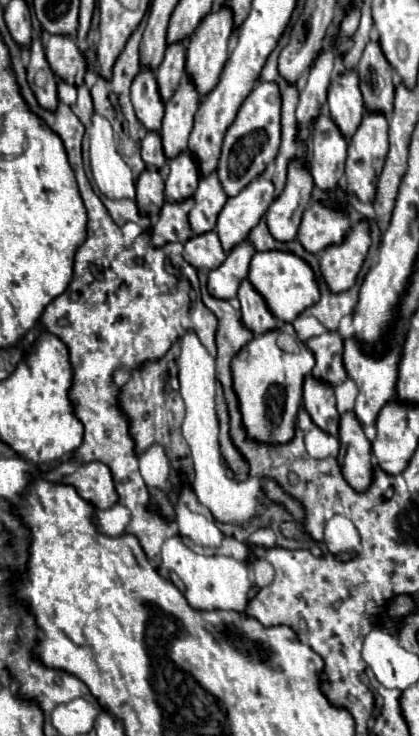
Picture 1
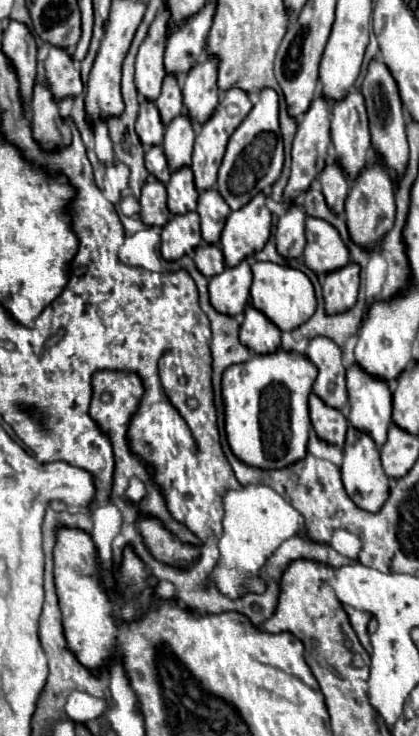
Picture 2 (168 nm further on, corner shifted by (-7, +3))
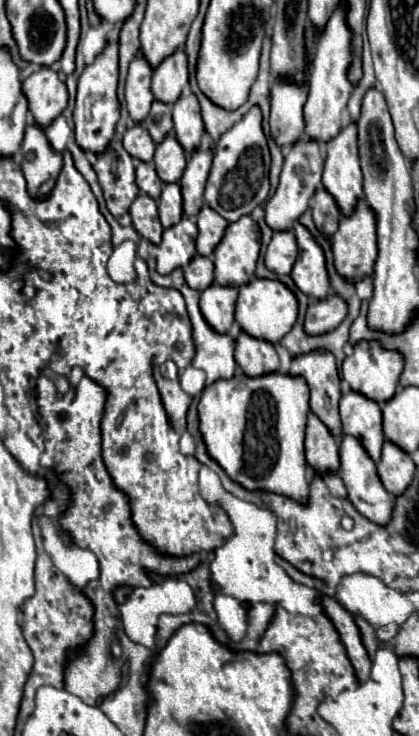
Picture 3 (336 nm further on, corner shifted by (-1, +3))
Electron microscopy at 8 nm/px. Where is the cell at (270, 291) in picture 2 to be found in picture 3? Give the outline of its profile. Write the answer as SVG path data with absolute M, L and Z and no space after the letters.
M253 277L247 285L239 287L235 319L239 321L243 331L251 331L251 335L255 335L257 339L271 339L271 343L277 343L295 325L297 309L297 297L285 283L277 279Z

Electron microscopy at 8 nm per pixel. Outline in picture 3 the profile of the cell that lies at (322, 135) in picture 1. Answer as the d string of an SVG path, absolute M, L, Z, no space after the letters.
M319 185L313 199L309 201L311 209L313 209L313 221L315 225L325 233L325 235L333 235L337 231L337 223L339 223L339 217L341 217L341 211L333 199L333 195L323 187Z

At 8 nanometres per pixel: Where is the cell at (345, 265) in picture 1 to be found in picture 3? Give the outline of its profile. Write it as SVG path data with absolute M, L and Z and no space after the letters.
M327 295L325 299L315 299L307 309L305 327L311 335L321 335L323 331L331 331L337 327L347 315L347 303L339 295Z

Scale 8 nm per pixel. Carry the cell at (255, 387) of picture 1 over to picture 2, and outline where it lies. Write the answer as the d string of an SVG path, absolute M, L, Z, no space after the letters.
M283 349L269 355L251 355L247 363L231 365L221 381L225 405L227 443L249 467L281 469L297 459L305 459L309 441L309 393L317 377L315 365L305 355L293 355Z

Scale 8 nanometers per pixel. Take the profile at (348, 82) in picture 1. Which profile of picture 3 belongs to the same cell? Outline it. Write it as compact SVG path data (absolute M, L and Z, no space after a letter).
M347 123L337 137L325 143L325 171L323 187L335 197L343 213L355 209L357 199L363 195L363 175L357 151L357 123Z

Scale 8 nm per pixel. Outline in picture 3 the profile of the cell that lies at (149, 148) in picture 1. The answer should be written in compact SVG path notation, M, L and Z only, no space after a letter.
M141 161L141 163L137 165L137 185L139 185L139 189L141 189L143 193L151 195L153 199L159 197L161 187L163 187L163 181L159 179L159 175L157 175L153 163Z

